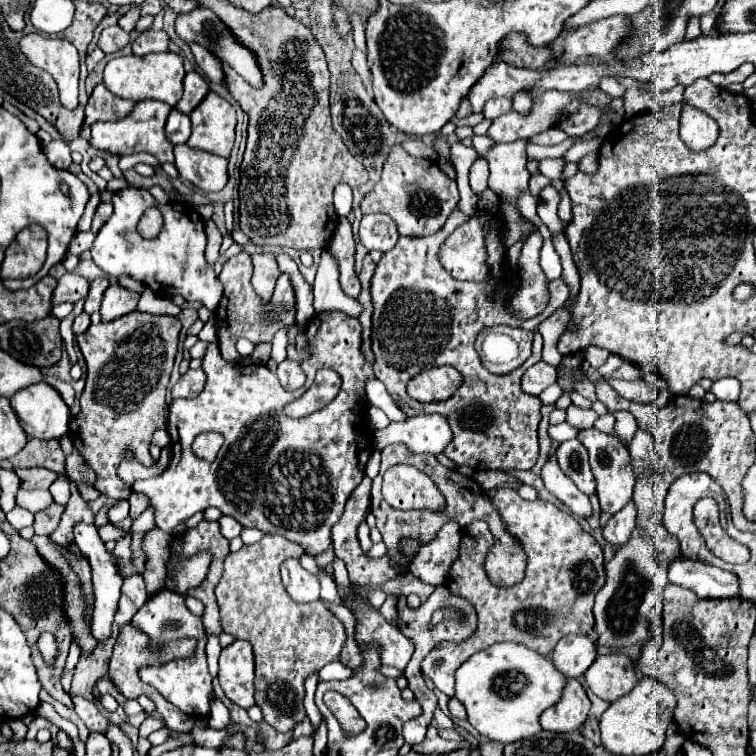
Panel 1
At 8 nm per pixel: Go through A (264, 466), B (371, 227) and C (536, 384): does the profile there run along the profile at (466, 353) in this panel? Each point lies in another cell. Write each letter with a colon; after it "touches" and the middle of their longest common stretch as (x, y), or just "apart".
A: touches (373, 370)
B: touches (393, 247)
C: touches (521, 381)

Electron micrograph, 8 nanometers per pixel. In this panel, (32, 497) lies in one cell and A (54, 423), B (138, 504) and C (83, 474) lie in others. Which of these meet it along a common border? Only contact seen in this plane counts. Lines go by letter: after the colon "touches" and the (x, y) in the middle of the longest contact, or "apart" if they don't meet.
A: apart
B: apart
C: apart

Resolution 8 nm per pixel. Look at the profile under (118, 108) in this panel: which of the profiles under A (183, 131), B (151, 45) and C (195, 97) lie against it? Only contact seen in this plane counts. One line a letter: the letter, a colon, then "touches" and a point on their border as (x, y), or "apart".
A: apart
B: apart
C: apart

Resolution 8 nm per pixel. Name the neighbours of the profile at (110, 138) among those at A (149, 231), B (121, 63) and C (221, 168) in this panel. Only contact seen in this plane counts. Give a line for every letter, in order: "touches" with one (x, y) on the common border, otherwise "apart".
A: apart
B: touches (157, 100)
C: touches (173, 154)

